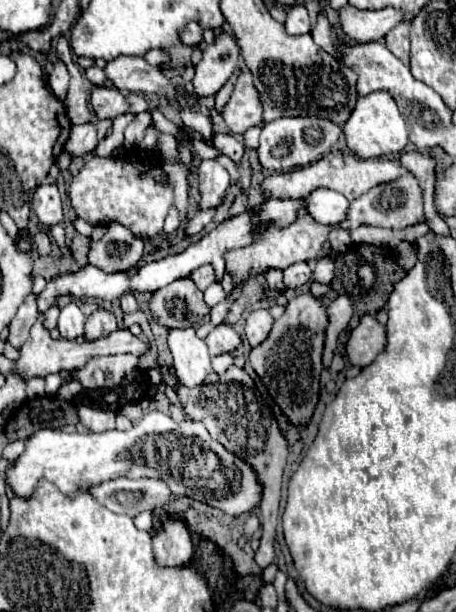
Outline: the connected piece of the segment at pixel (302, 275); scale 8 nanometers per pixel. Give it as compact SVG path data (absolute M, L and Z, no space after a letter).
M297 262L297 264L289 266L289 268L285 268L283 274L285 274L287 288L291 288L291 290L303 288L311 278L311 266L307 262Z

